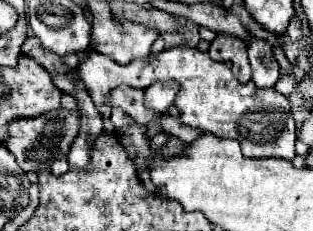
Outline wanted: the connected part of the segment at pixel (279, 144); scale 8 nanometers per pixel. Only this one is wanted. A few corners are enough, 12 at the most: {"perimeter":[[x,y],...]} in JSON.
{"perimeter":[[171,47],[129,65],[91,51],[77,73],[104,120],[115,87],[177,79],[185,125],[295,157],[291,111],[231,63]]}

